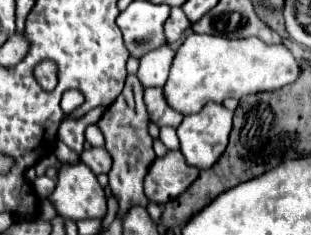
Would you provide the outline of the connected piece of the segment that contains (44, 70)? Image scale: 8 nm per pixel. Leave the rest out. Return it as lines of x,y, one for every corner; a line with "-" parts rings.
42,61
35,67
34,76
43,90
53,90
58,82
57,66
52,61

